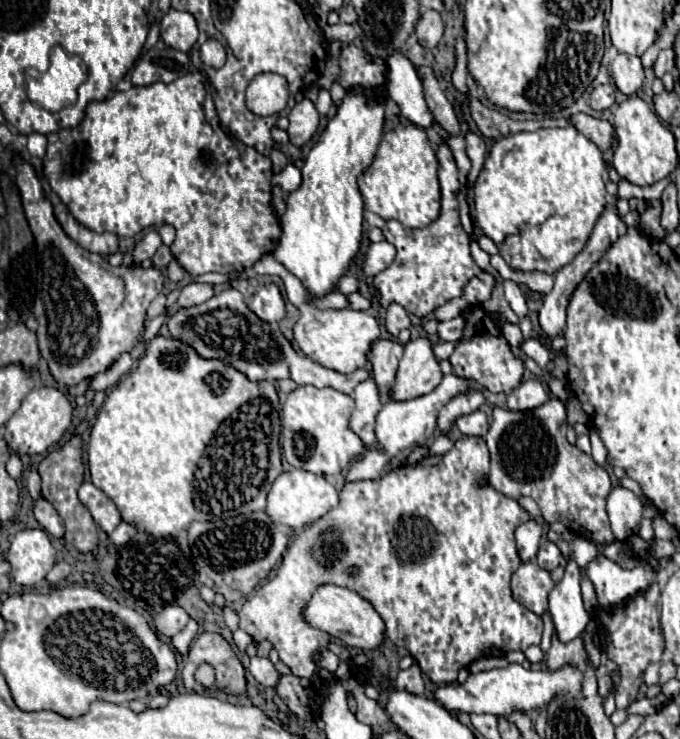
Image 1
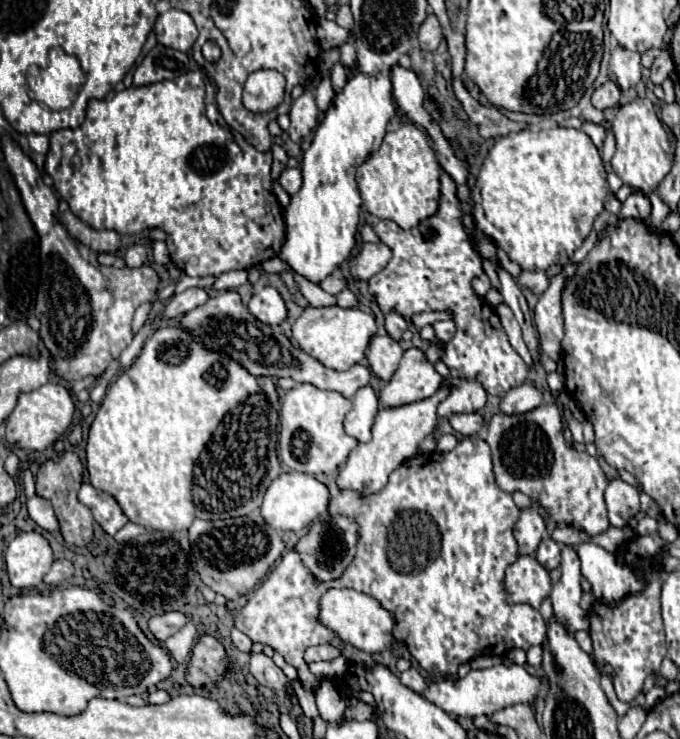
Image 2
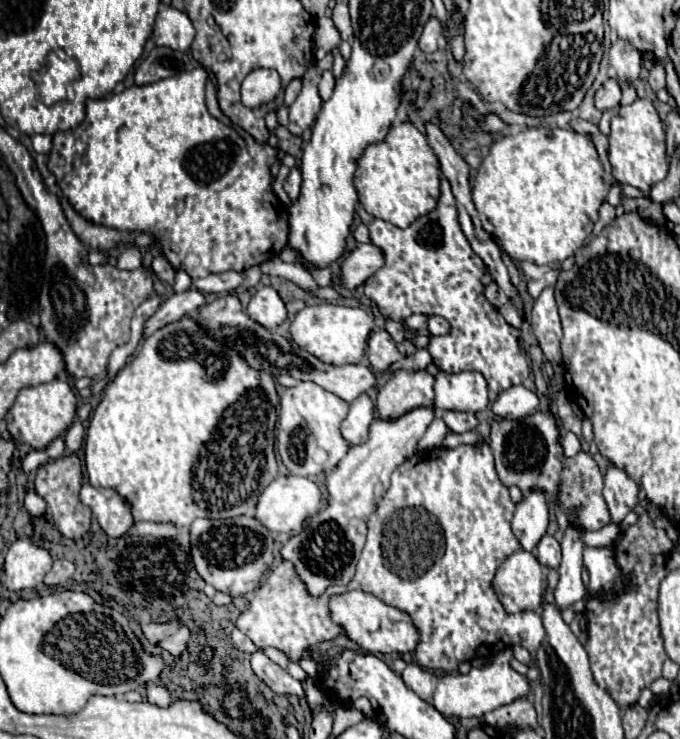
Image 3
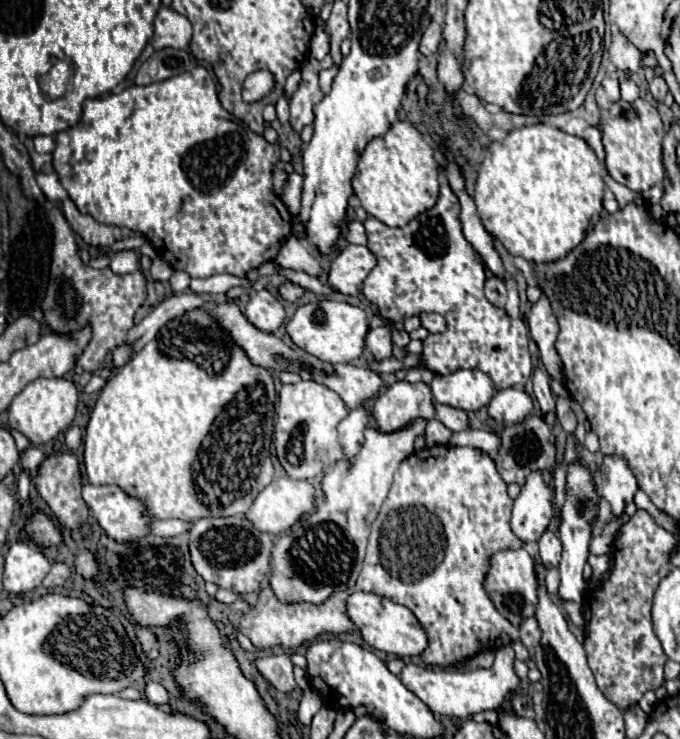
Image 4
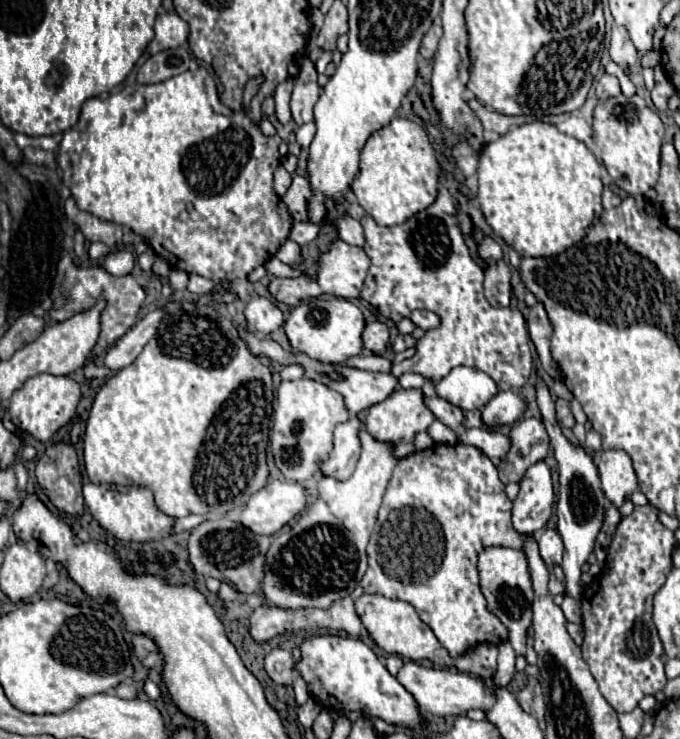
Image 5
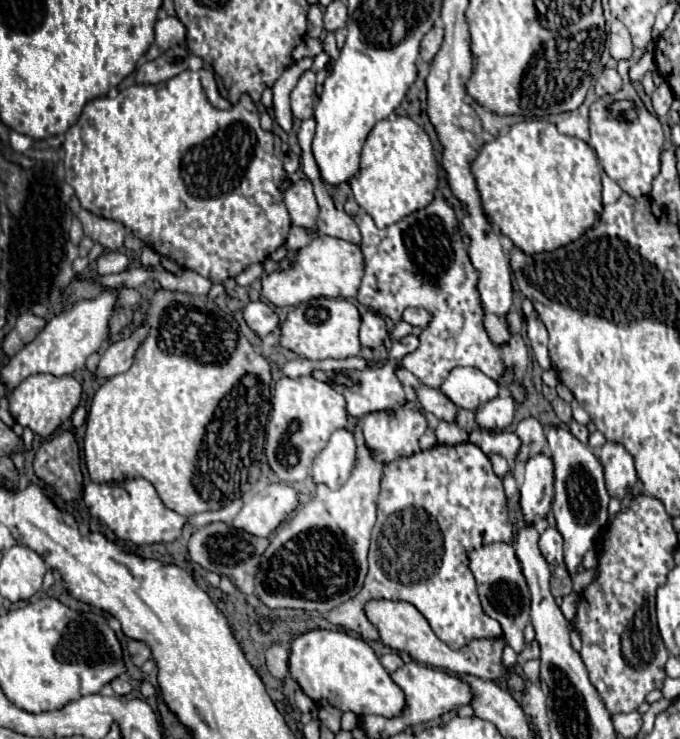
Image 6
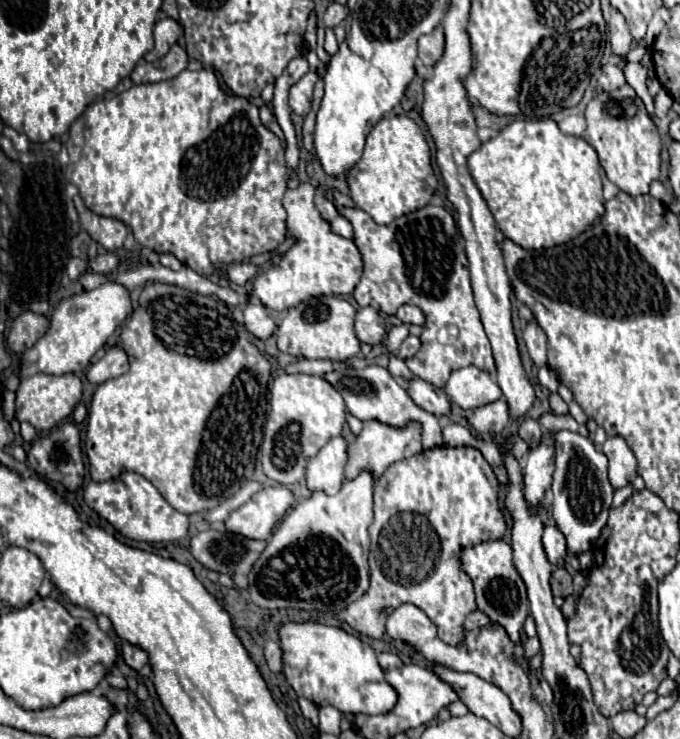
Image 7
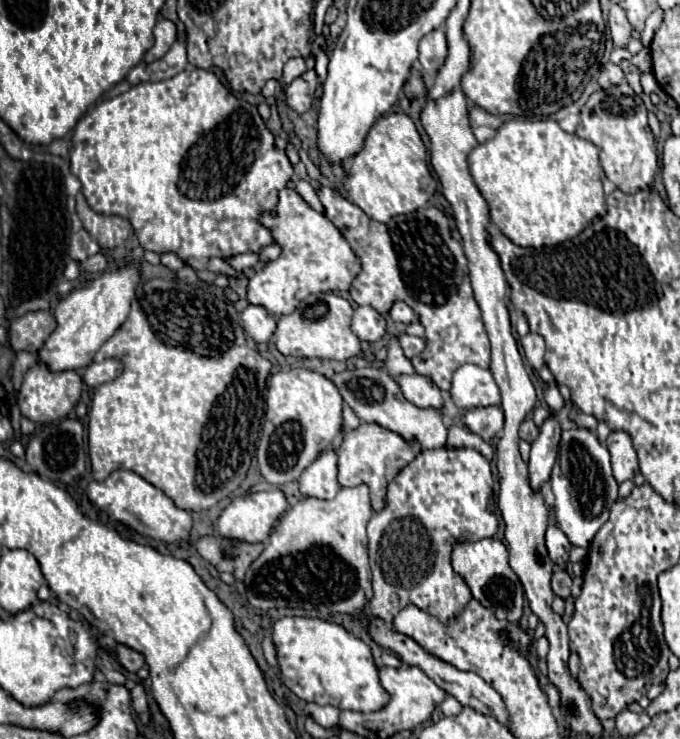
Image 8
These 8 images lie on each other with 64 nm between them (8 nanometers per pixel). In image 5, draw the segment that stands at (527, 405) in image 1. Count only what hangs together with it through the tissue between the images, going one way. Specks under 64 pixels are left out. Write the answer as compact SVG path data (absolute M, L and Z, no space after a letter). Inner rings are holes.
M498 392L482 410L482 420L486 426L502 426L502 424L514 424L522 412L524 412L524 402L518 394L514 392Z

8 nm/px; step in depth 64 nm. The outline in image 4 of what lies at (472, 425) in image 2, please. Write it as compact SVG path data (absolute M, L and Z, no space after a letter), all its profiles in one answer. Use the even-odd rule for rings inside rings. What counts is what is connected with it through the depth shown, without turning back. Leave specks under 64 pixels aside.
M436 404L436 416L452 432L460 432L460 430L468 428L468 416L466 416L464 410L458 410L458 408L452 408L452 406L444 406L444 404Z

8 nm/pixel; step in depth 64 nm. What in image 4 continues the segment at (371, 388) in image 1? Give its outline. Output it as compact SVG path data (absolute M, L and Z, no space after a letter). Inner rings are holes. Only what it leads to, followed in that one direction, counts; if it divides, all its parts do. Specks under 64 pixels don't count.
M354 408L350 414L338 424L338 438L344 450L344 460L352 462L364 444L364 430L368 426L368 414L364 408Z

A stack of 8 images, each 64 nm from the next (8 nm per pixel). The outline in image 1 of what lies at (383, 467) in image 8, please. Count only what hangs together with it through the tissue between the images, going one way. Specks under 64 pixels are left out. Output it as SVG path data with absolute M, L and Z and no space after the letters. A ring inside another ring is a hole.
M428 338L410 340L404 346L404 356L400 360L396 382L392 384L392 398L396 402L412 400L430 394L442 382L442 372L432 354Z

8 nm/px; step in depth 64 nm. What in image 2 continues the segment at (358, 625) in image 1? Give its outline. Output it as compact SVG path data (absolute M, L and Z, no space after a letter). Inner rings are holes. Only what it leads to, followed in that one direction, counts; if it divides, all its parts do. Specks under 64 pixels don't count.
M328 590L320 600L320 620L328 628L332 628L344 642L350 642L358 650L376 654L384 652L398 640L394 640L394 618L376 602L376 598L368 594L360 594L356 590Z

